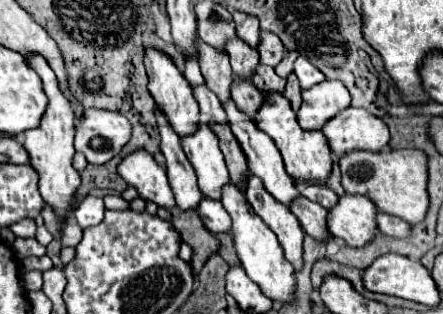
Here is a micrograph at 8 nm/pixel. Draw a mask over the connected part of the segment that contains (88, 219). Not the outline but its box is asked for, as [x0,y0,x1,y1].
[74,195,104,229]

